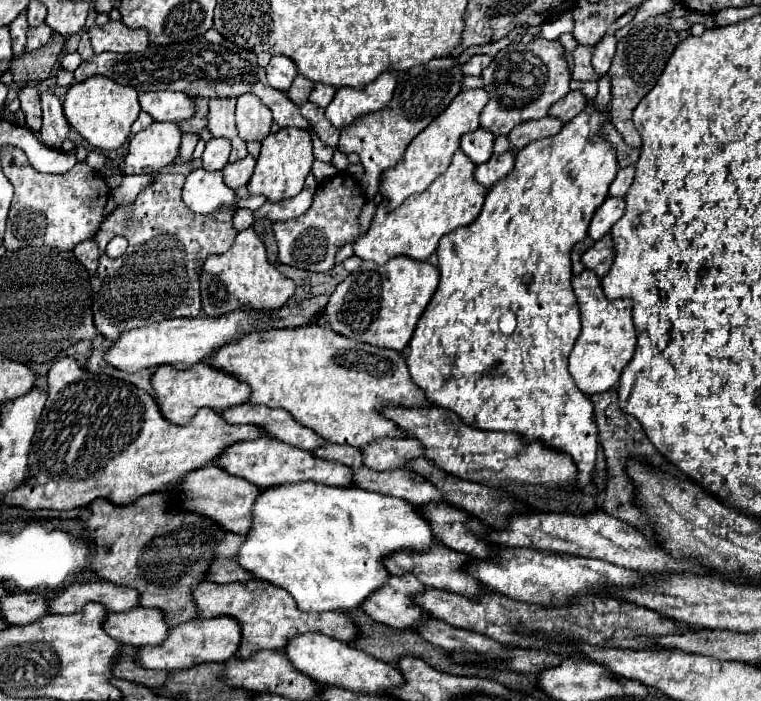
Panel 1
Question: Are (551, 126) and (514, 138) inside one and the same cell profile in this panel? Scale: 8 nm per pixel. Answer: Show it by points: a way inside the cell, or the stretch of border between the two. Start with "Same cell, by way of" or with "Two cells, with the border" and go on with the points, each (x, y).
Same cell, by way of (516, 134)

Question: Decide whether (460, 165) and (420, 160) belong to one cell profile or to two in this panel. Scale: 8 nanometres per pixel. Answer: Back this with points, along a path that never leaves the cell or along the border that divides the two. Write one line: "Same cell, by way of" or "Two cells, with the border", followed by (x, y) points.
Two cells, with the border (395, 209), (412, 195), (427, 190), (439, 176), (442, 176), (447, 171), (453, 154), (460, 149)

